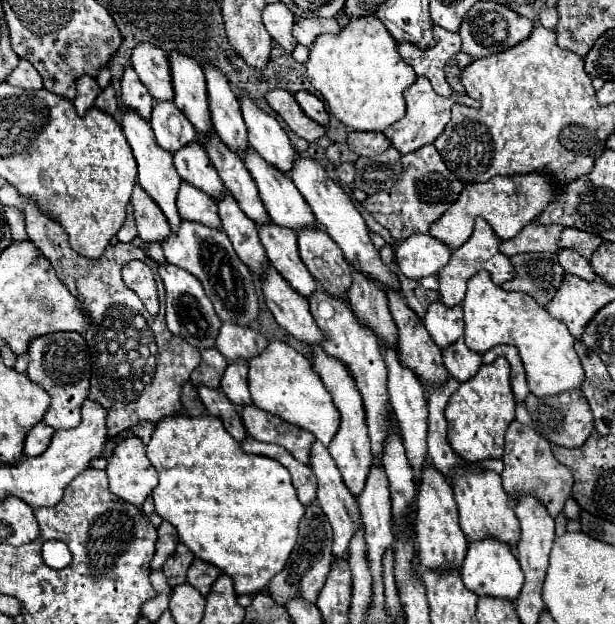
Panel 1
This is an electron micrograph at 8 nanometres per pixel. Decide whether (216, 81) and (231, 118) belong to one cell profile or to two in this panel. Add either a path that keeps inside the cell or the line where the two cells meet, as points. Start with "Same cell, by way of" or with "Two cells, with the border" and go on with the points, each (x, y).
Same cell, by way of (225, 100)

